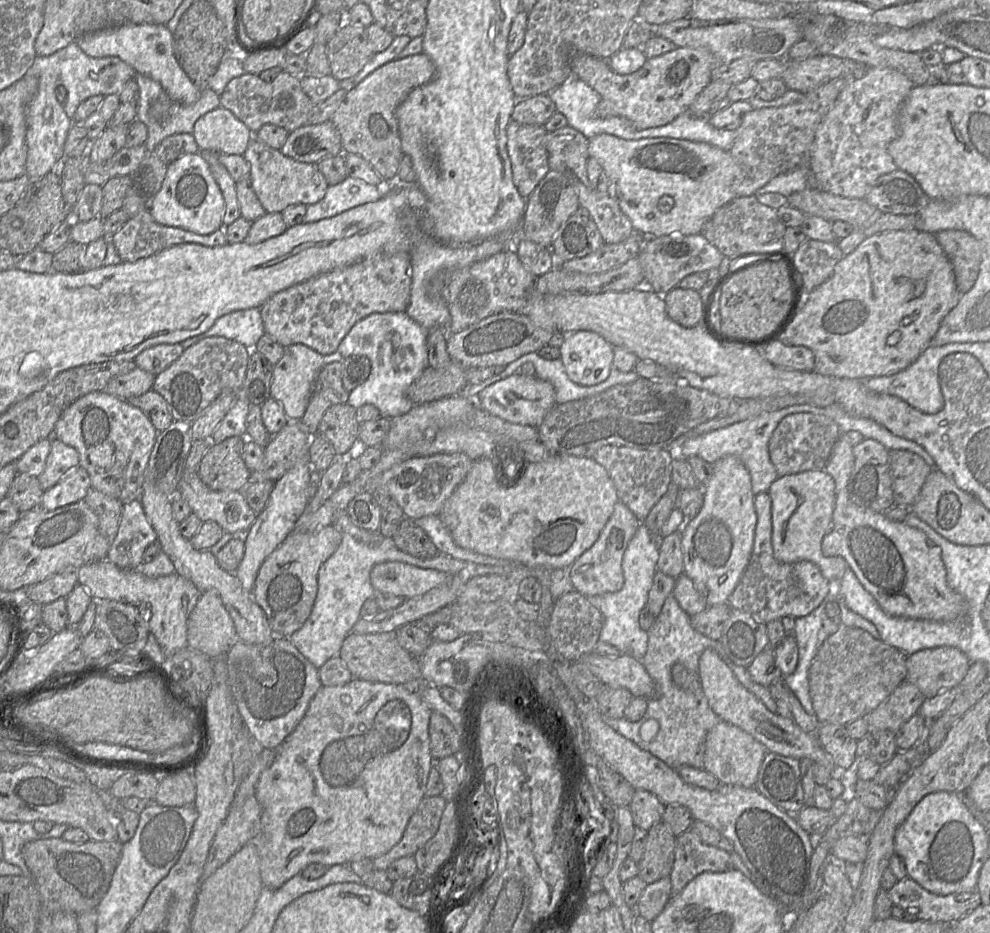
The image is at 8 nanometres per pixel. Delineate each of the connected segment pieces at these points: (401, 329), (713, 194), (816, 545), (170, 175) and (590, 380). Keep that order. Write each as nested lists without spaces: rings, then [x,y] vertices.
[[[405,312],[372,313],[358,321],[343,338],[337,351],[344,358],[366,356],[371,362],[367,380],[349,393],[348,404],[358,409],[364,404],[378,408],[381,417],[406,414],[415,405],[407,396],[407,388],[428,367],[428,330]]]
[[[600,134],[589,139],[588,155],[596,159],[604,169],[609,179],[609,194],[616,199],[623,214],[629,218],[634,231],[641,233],[645,237],[658,237],[669,234],[693,235],[701,233],[704,224],[721,206],[738,198],[738,186],[744,180],[744,171],[733,159],[729,151],[722,150],[707,143],[693,142],[684,139],[658,137],[625,140],[610,134]]]
[[[815,469],[786,475],[775,480],[768,494],[772,503],[772,546],[774,557],[781,563],[810,561],[816,564],[822,575],[832,584],[837,584],[849,568],[841,556],[827,557],[822,551],[823,538],[832,530],[832,517],[836,502],[835,481],[824,469]]]
[[[201,152],[186,154],[168,164],[159,192],[149,202],[156,222],[207,235],[223,227],[225,200]]]
[[[588,330],[567,333],[559,350],[566,373],[573,382],[592,386],[608,378],[614,347],[599,334]]]

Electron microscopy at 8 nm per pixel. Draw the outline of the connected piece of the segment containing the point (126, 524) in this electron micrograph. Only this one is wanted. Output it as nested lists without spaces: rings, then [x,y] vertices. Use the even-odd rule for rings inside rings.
[[[140,500],[125,503],[117,535],[106,559],[123,569],[138,568],[145,549],[157,541],[157,534],[149,523]]]

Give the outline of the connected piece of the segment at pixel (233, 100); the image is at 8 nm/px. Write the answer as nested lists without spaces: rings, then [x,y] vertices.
[[[284,70],[272,82],[265,82],[256,74],[244,73],[230,80],[220,95],[220,106],[230,110],[253,134],[266,124],[280,126],[292,132],[307,124],[314,105],[302,89],[300,76]]]

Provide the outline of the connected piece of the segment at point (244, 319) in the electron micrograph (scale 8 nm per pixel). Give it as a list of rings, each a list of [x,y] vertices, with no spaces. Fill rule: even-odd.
[[[260,308],[234,311],[219,318],[206,332],[180,344],[184,349],[207,337],[225,337],[253,349],[265,334]]]

